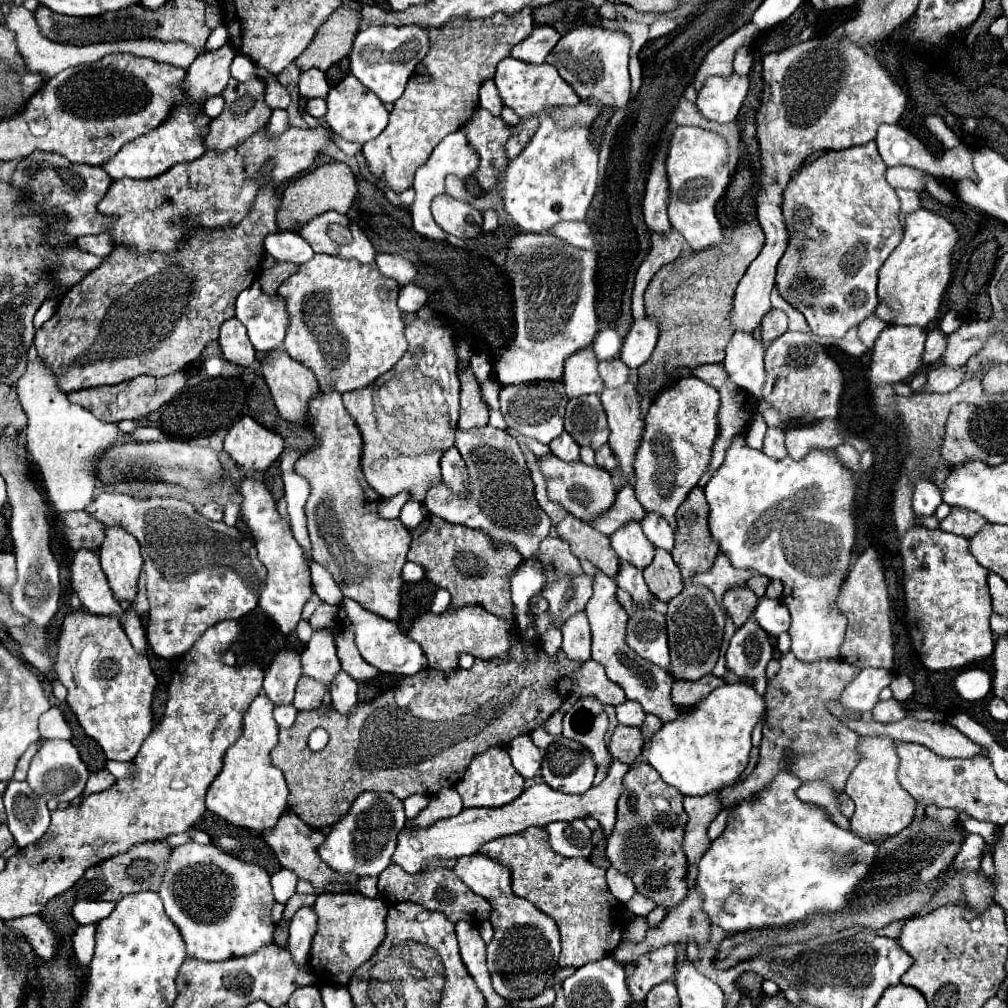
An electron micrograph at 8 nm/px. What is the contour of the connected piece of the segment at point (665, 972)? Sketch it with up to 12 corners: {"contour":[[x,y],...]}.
{"contour":[[677,944],[639,958],[627,978],[635,1002],[673,976]]}

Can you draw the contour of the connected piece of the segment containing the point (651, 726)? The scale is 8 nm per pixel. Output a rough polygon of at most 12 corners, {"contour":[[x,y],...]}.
{"contour":[[647,714],[641,732],[643,740],[649,742],[655,732],[661,730],[661,720]]}

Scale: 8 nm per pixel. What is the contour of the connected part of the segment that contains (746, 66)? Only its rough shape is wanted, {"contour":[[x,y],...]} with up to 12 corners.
{"contour":[[747,46],[735,54],[735,72],[747,76],[753,64]]}

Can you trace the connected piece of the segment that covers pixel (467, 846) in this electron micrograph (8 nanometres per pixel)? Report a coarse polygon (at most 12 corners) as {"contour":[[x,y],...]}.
{"contour":[[627,764],[579,796],[533,784],[499,808],[469,808],[419,834],[399,834],[393,862],[475,854],[531,826],[587,816],[615,826]]}

